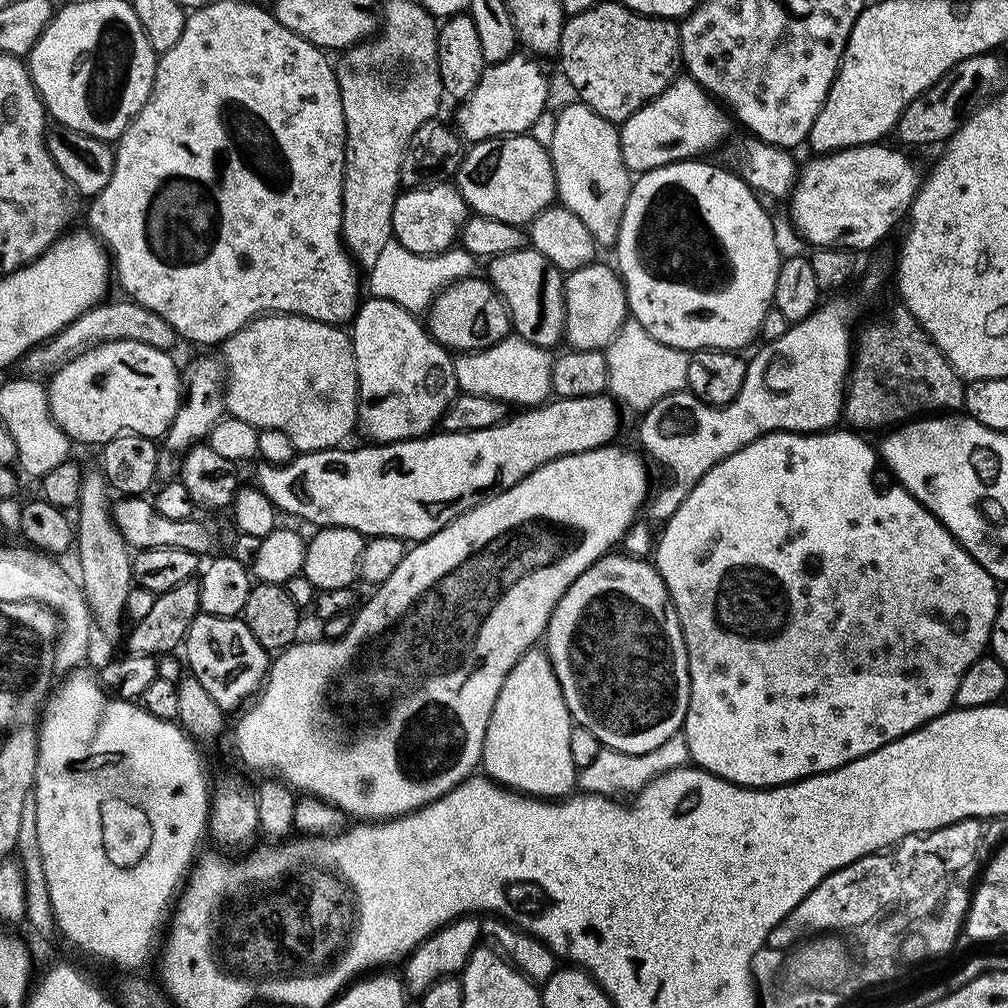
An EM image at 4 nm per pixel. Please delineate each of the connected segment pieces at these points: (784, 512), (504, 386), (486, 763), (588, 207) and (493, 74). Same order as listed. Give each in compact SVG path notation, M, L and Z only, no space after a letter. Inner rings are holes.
M852 430L836 432L771 432L758 437L750 446L730 454L722 462L715 464L710 471L703 476L690 490L690 494L674 510L674 514L668 517L663 525L664 533L659 533L654 544L654 563L660 571L660 576L666 582L670 590L670 598L674 602L674 610L678 614L680 629L684 635L684 645L688 651L688 673L690 674L690 702L686 710L686 718L682 734L688 743L688 754L691 763L697 768L704 768L710 774L721 776L731 784L741 784L743 788L776 788L779 784L794 784L798 780L805 780L807 776L817 776L823 772L829 772L835 768L841 768L843 764L854 762L906 734L916 732L926 722L938 718L943 712L949 711L955 705L958 694L958 682L962 682L962 674L974 666L979 656L989 651L988 639L994 626L994 618L998 614L998 602L1001 589L997 580L983 568L969 552L914 498L902 485L892 482L889 488L879 488L876 485L876 464L878 468L878 452L875 447L867 444L863 435Z
M510 334L492 348L475 353L476 384L485 396L504 401L505 405L540 406L552 392L552 361L549 349L526 342L521 336ZM480 387L480 388L479 388Z
M539 647L532 648L522 658L518 658L510 674L506 674L502 690L498 690L498 698L494 702L484 739L483 775L526 796L563 798L569 795L578 784L578 769L574 758L570 758L570 730L573 726L574 721L566 706L566 698L562 698L562 686L558 686L558 678L554 674L547 651Z
M571 103L556 112L554 142L550 146L552 165L556 175L556 194L563 207L569 208L574 214L578 214L578 219L584 223L586 230L590 230L590 234L595 238L597 245L608 244L608 246L612 246L615 245L618 230L622 226L622 214L626 210L626 202L633 182L633 177L622 158L620 129L613 121L602 118L584 104Z
M514 54L508 60L485 67L478 86L459 105L455 127L465 141L491 140L493 136L519 136L527 133L549 107L548 76L539 59Z

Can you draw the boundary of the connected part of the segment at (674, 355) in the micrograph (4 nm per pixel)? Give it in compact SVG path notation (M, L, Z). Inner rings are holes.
M631 318L625 320L603 353L608 371L607 395L621 405L629 404L636 414L643 414L654 402L687 389L689 353L682 348L666 346L666 342L658 342L658 338L654 338L654 334L650 334L642 322Z

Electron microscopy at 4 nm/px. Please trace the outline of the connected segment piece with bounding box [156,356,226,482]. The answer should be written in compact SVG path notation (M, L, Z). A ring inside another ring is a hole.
M200 356L188 365L183 365L180 377L182 395L180 405L174 414L172 424L162 437L162 447L158 454L157 477L167 482L180 471L181 454L193 448L195 444L207 441L210 430L226 415L224 407L224 365L212 356ZM177 452L177 453L176 453Z

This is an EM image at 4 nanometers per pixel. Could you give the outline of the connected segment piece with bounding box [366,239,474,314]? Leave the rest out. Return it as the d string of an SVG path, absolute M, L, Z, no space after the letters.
M391 240L382 249L378 262L367 273L366 288L373 297L378 300L393 300L398 306L402 306L413 314L423 313L432 305L432 299L443 292L445 288L473 275L474 258L465 248L453 246L447 252L439 252L436 256L419 256L406 246L402 246L397 240Z

